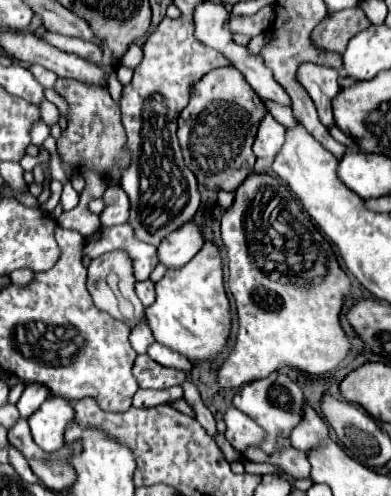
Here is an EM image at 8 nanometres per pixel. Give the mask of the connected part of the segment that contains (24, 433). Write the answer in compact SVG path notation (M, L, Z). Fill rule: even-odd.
M20 418L10 430L8 430L8 442L20 450L24 454L24 458L40 458L40 460L68 460L68 448L62 448L60 452L52 452L46 454L42 448L36 446L36 442L30 436L30 428L28 422L24 418Z

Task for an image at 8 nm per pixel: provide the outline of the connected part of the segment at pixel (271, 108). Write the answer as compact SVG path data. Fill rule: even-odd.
M266 102L266 108L268 108L268 112L270 112L282 126L294 128L294 126L298 124L298 122L294 120L292 108L282 108L282 106L278 106L278 104L268 104L268 102Z

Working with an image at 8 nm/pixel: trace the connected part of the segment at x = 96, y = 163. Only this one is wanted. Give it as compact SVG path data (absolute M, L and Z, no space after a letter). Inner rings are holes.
M58 78L54 88L66 98L70 106L68 128L58 140L60 156L78 170L82 170L84 166L92 166L94 170L106 174L114 162L120 162L120 166L126 168L128 152L124 152L126 136L120 120L120 106L112 100L108 88L104 84L88 84L72 78Z

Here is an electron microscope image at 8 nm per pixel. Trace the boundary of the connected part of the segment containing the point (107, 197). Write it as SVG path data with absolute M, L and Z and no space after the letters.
M108 188L102 196L104 210L100 214L102 228L110 228L116 224L124 224L128 220L128 196L120 188Z

